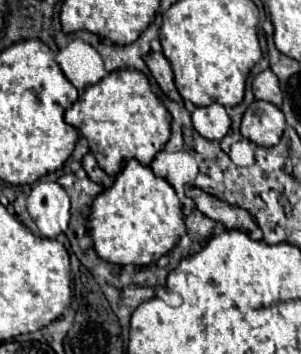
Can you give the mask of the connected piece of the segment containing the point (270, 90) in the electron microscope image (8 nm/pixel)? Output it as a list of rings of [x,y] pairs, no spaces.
[[[263,70],[261,74],[255,76],[253,80],[253,92],[257,100],[267,100],[275,106],[281,106],[281,88],[279,80],[271,70]]]

